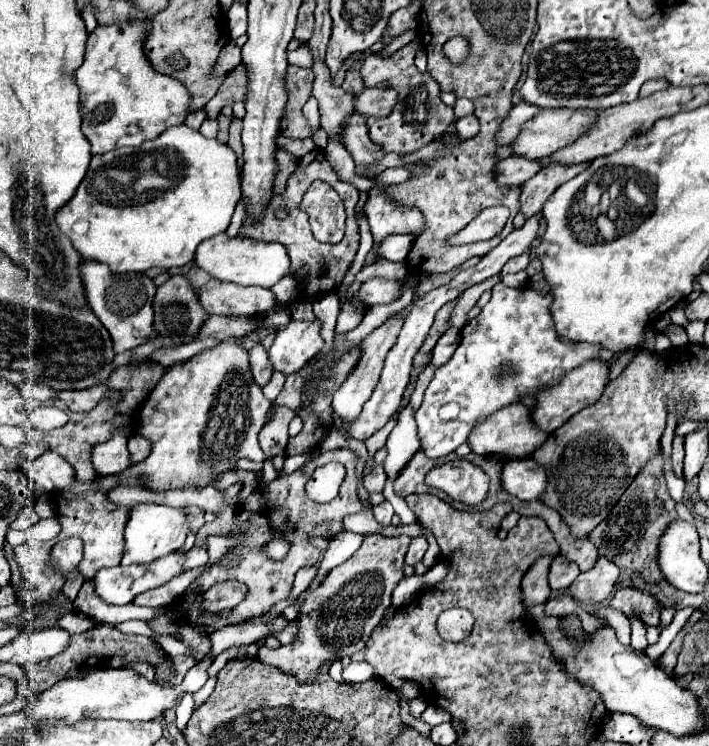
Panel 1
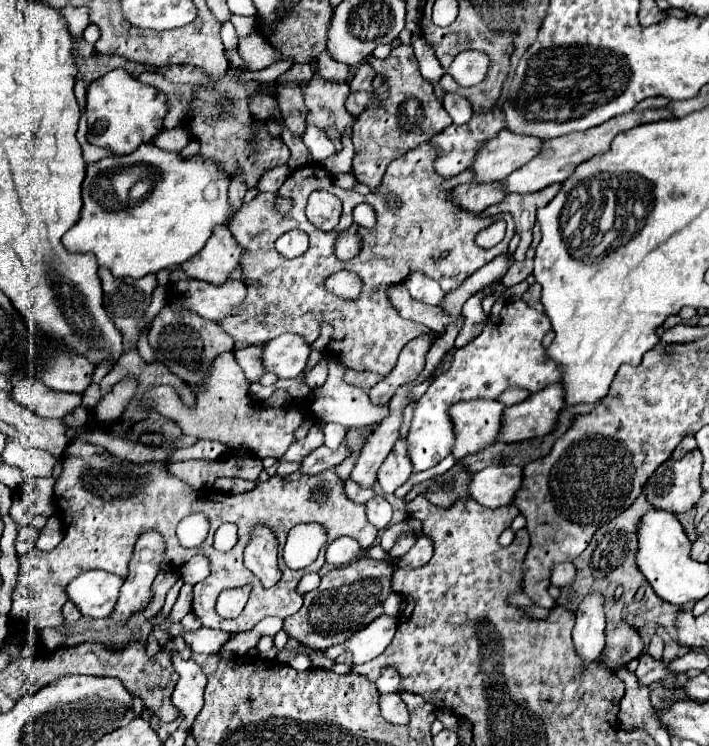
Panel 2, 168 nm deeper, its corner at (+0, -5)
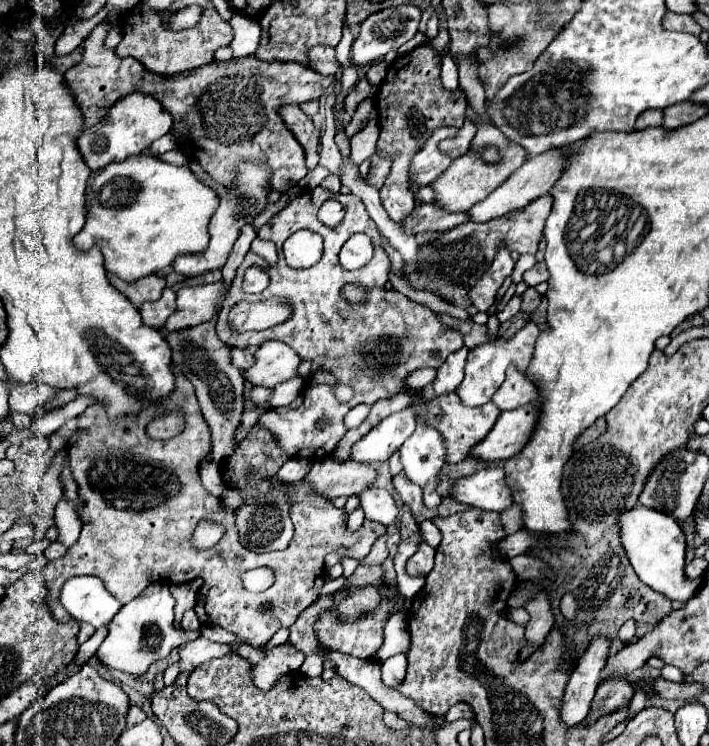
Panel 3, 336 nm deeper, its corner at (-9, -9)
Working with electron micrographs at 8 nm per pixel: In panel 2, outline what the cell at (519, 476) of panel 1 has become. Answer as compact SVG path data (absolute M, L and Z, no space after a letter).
M488 466L472 474L470 496L486 508L508 506L512 504L512 498L516 498L516 490L520 490L520 482L522 482L522 468Z

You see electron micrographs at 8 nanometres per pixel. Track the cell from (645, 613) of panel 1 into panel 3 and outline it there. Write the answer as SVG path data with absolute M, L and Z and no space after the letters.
M613 678L609 682L601 682L591 704L591 712L583 720L583 726L597 722L605 714L619 710L621 706L629 706L631 698L633 698L633 686L625 678Z

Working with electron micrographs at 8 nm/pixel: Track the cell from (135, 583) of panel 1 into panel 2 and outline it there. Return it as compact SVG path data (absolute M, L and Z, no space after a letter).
M88 570L70 582L66 592L84 616L104 618L112 614L122 584L124 578L120 578L118 574L108 574L104 570Z

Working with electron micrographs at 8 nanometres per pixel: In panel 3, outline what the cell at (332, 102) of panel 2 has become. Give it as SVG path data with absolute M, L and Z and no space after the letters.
M107 20L101 22L91 32L91 36L81 44L83 60L65 72L67 88L69 88L71 96L75 98L75 104L83 112L81 114L83 130L95 126L107 114L107 108L111 108L119 98L137 90L137 92L153 96L169 110L169 114L173 116L171 132L175 136L177 150L189 158L195 158L213 176L213 180L217 184L229 186L233 180L235 166L247 164L247 162L267 164L273 170L271 188L279 190L279 192L287 192L301 178L305 178L305 174L307 174L305 162L299 162L299 158L283 158L283 122L281 120L277 122L279 108L285 104L301 104L301 102L319 98L331 86L333 76L321 76L315 70L311 70L309 66L301 66L297 62L263 62L255 56L235 58L229 62L211 62L211 64L205 64L195 70L175 74L175 76L159 76L159 74L147 72L133 58L125 58L125 60L115 58L115 52L105 48L105 36L107 36L109 28L111 28L111 24Z

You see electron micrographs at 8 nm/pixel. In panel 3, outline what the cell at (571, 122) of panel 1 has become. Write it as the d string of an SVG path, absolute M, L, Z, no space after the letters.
M467 108L467 118L473 120L475 126L477 126L477 136L475 136L475 140L473 140L473 146L475 146L475 148L483 148L483 146L493 144L493 146L497 146L497 148L501 150L503 160L501 160L501 164L497 164L497 166L481 162L475 154L469 154L469 156L463 156L463 158L453 160L453 162L449 164L449 168L441 174L441 178L437 178L437 180L431 182L431 188L433 188L433 192L435 192L433 204L435 204L437 208L445 210L445 212L467 212L475 202L481 202L481 198L487 198L487 194L491 194L497 186L501 186L501 182L505 182L505 180L509 178L509 174L511 174L513 170L517 170L517 168L527 160L527 156L529 156L519 144L507 140L507 138L501 134L501 130L497 130L493 124L483 122L481 116L479 116L473 108Z

